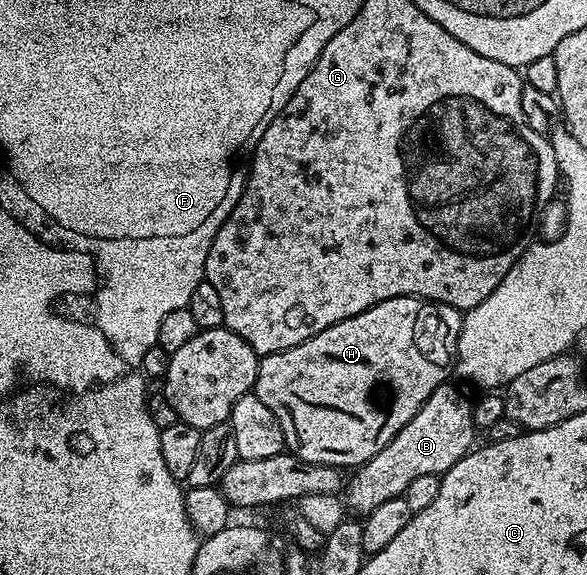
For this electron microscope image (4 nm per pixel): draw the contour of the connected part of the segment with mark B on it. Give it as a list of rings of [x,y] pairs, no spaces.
[[[451,385],[438,386],[429,400],[425,400],[417,416],[413,416],[413,420],[409,420],[409,424],[405,424],[405,428],[401,428],[401,432],[397,432],[393,440],[381,448],[381,452],[377,452],[377,456],[358,467],[352,473],[355,474],[352,478],[350,475],[345,495],[348,508],[355,513],[352,515],[366,516],[373,512],[373,508],[385,504],[385,500],[403,497],[405,488],[409,488],[409,483],[417,480],[417,476],[442,476],[449,468],[453,468],[453,464],[457,464],[457,460],[471,453],[477,437],[471,415],[472,403],[469,400],[467,402],[466,396]]]

